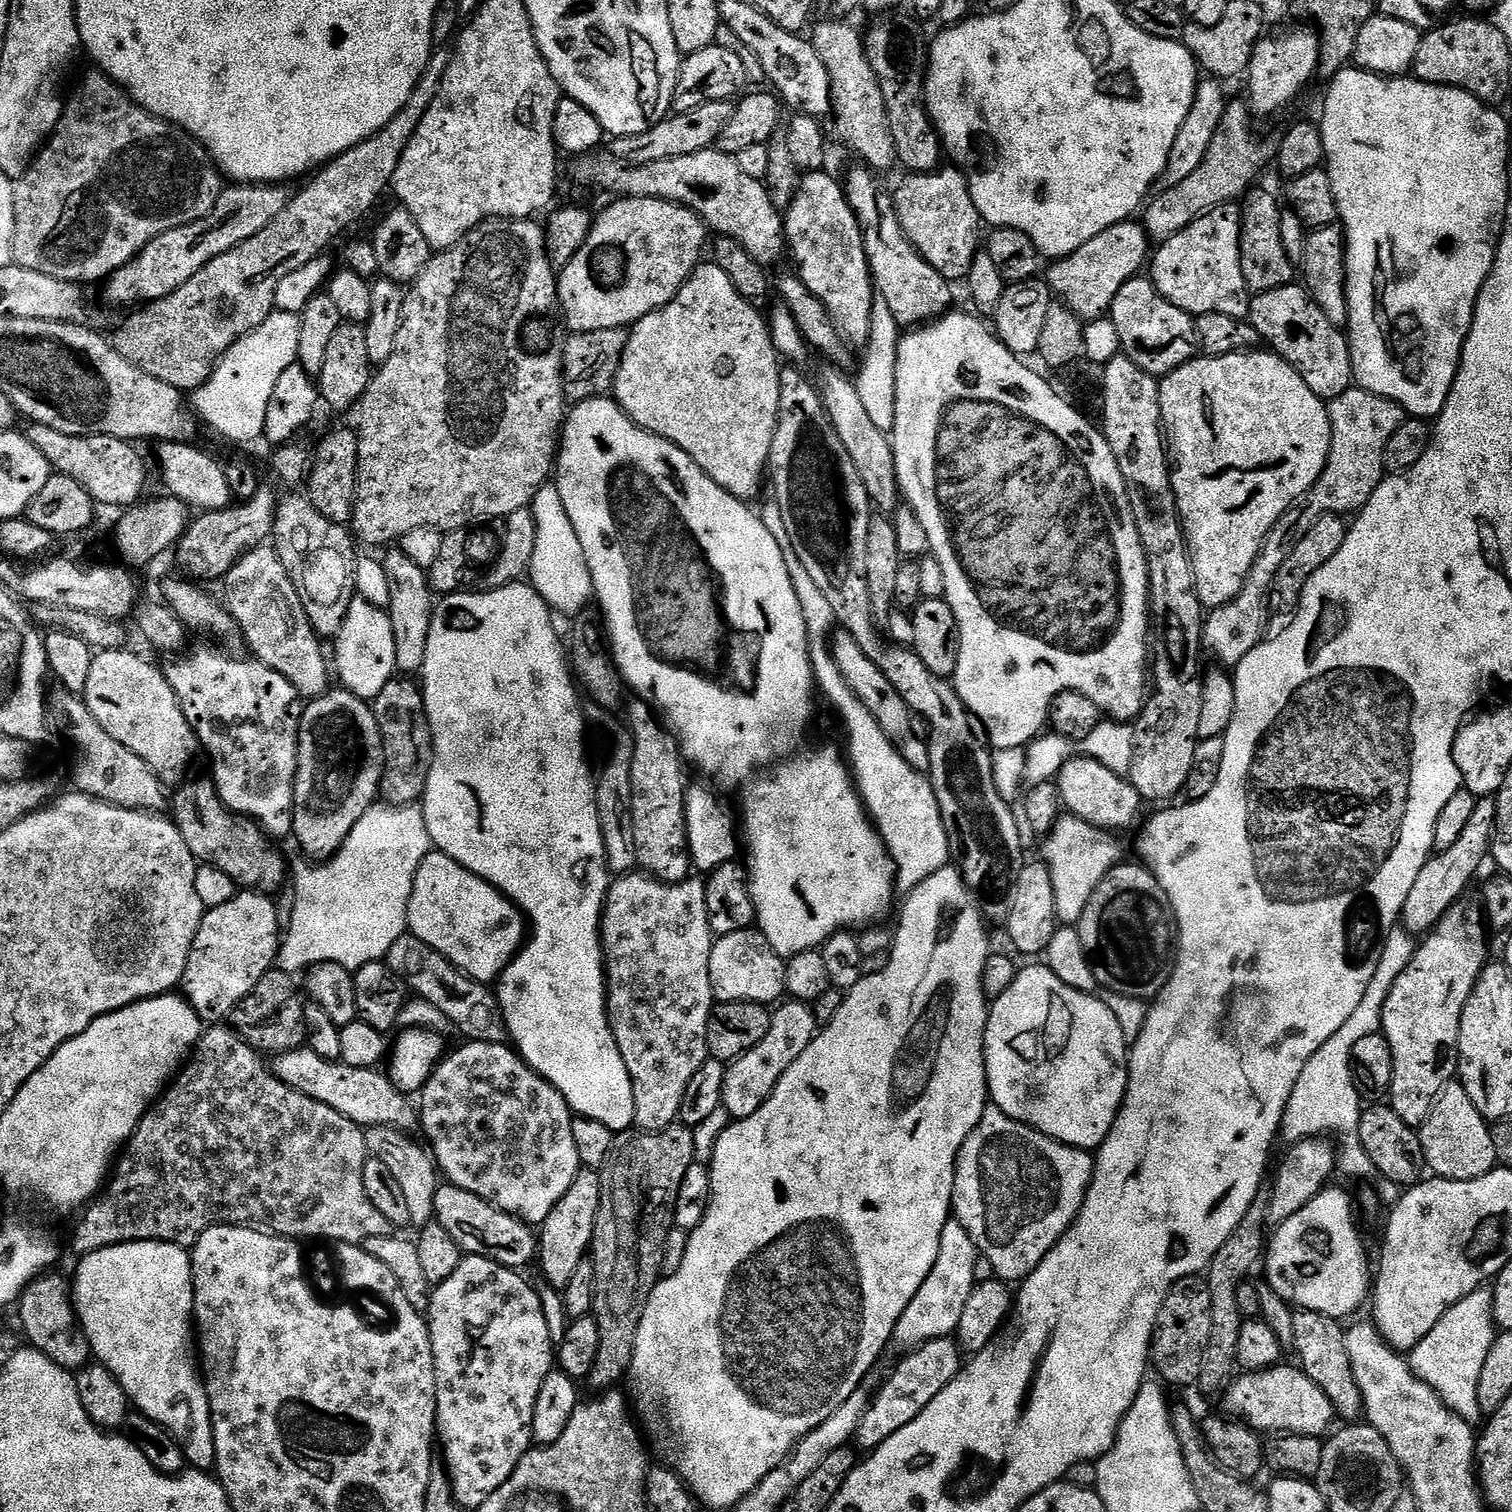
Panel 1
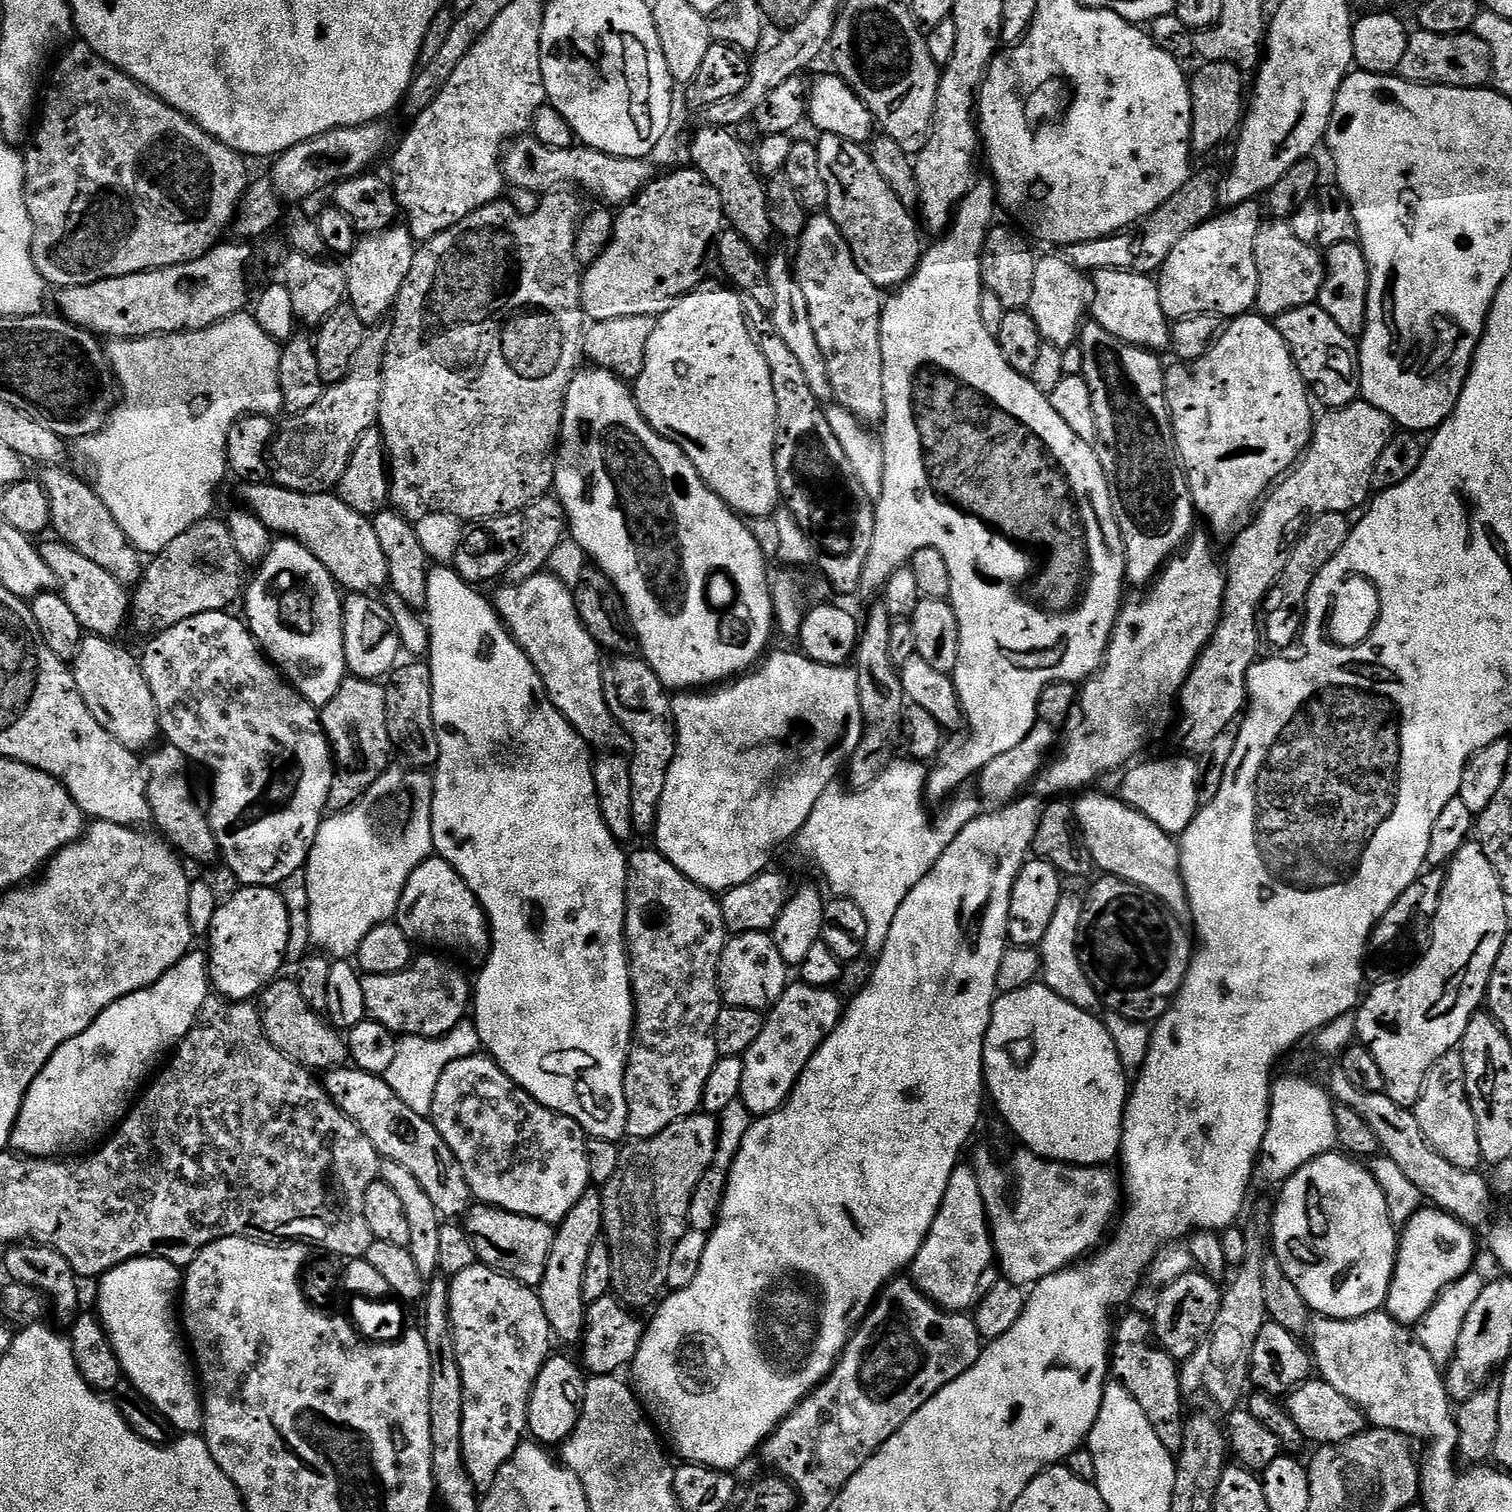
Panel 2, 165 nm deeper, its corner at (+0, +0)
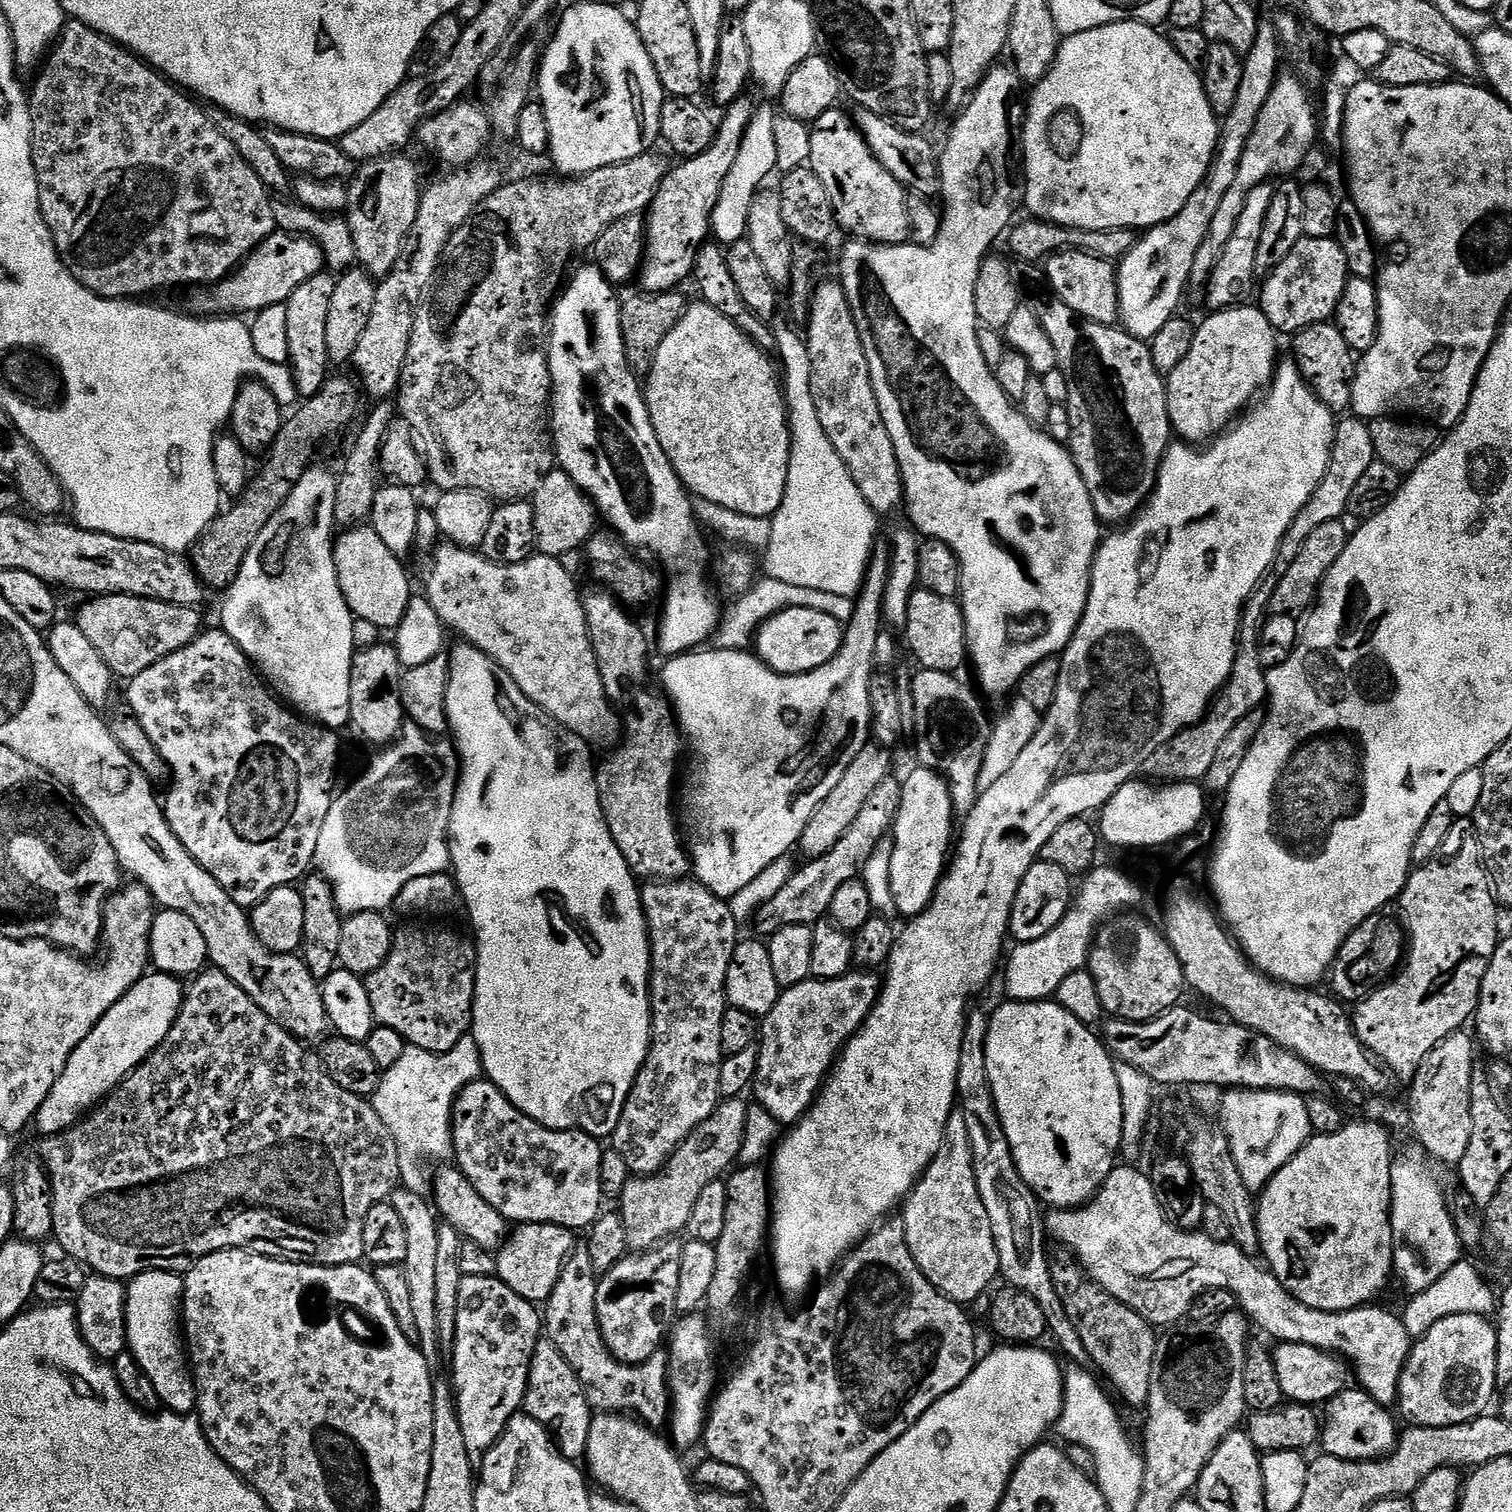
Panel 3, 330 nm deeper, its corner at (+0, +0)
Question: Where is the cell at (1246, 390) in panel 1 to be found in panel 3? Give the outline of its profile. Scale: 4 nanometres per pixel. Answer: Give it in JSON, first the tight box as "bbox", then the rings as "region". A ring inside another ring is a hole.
{"bbox":[1166,307,1278,446],"region":[[[1248,307],[1222,308],[1208,314],[1212,316],[1206,317],[1204,321],[1199,321],[1194,346],[1190,346],[1185,360],[1166,378],[1172,431],[1181,441],[1200,446],[1215,440],[1257,399],[1258,393],[1272,383],[1278,363],[1278,334],[1270,322],[1266,322],[1266,314],[1262,314],[1259,307]]]}

